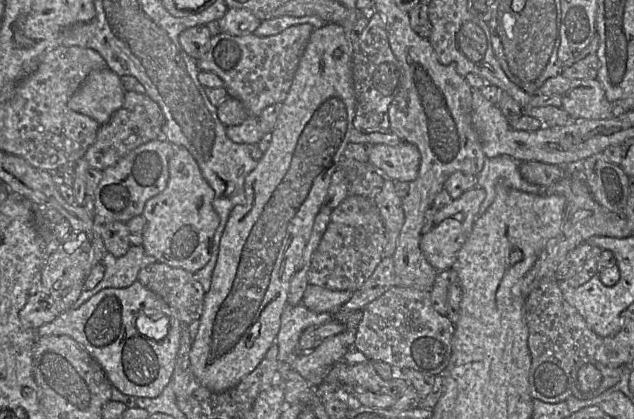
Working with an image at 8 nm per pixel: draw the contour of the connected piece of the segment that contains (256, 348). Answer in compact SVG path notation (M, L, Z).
M326 23L323 27L314 29L305 51L300 59L289 92L282 102L276 123L270 133L268 148L263 152L256 167L245 177L244 192L246 202L236 205L230 212L226 226L220 239L217 261L214 266L209 291L205 293L203 311L199 319L200 326L193 340L190 351L192 370L198 380L209 390L221 393L236 386L246 375L251 373L262 361L268 349L276 341L281 326L281 316L286 304L289 302L289 289L291 280L298 269L304 248L311 236L313 224L319 212L330 184L331 176L339 167L343 151L350 141L353 119L356 110L356 97L352 73L352 44L347 39L341 24Z

